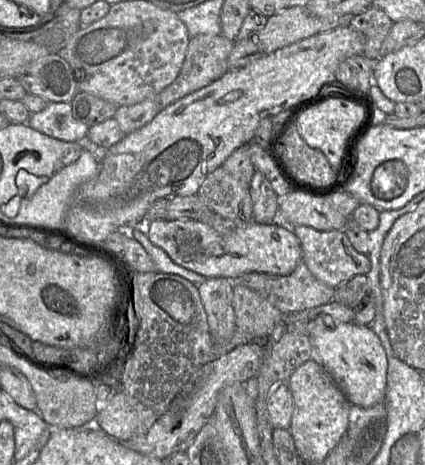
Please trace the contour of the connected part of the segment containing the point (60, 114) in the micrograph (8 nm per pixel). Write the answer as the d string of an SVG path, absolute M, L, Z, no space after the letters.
M48 102L42 111L32 113L26 123L20 124L27 124L43 134L67 142L87 137L90 129L74 118L71 102Z

